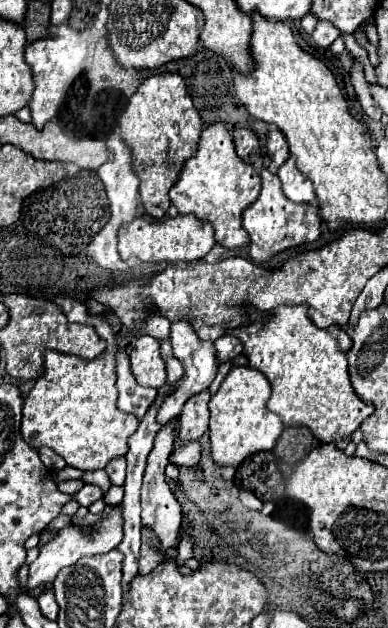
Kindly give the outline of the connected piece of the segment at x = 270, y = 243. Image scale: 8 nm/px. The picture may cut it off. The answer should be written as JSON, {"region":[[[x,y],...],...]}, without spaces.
{"region":[[[261,170],[261,194],[259,198],[247,206],[243,210],[243,228],[247,230],[251,244],[249,244],[249,256],[255,262],[267,262],[271,256],[275,256],[281,250],[287,250],[291,246],[303,246],[309,242],[315,242],[321,234],[321,216],[319,216],[319,208],[313,204],[295,204],[291,202],[285,192],[283,186],[277,178],[277,174],[269,172],[269,170]]]}

